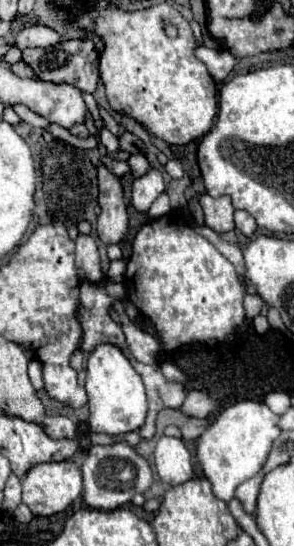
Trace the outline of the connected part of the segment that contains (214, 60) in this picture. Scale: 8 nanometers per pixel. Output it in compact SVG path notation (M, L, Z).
M203 44L195 46L195 56L207 66L207 70L215 82L223 82L235 64L235 58L227 50L213 50Z

